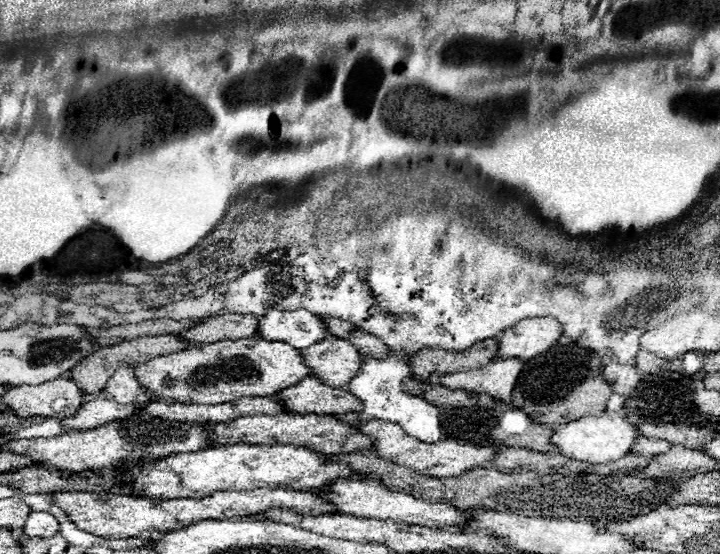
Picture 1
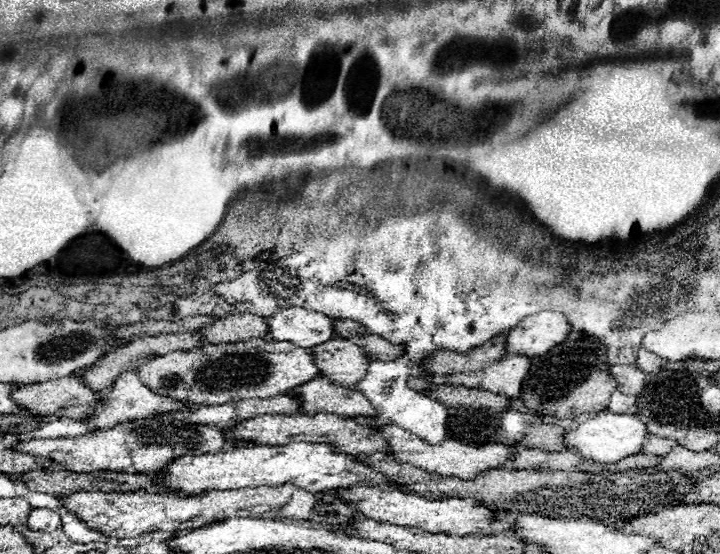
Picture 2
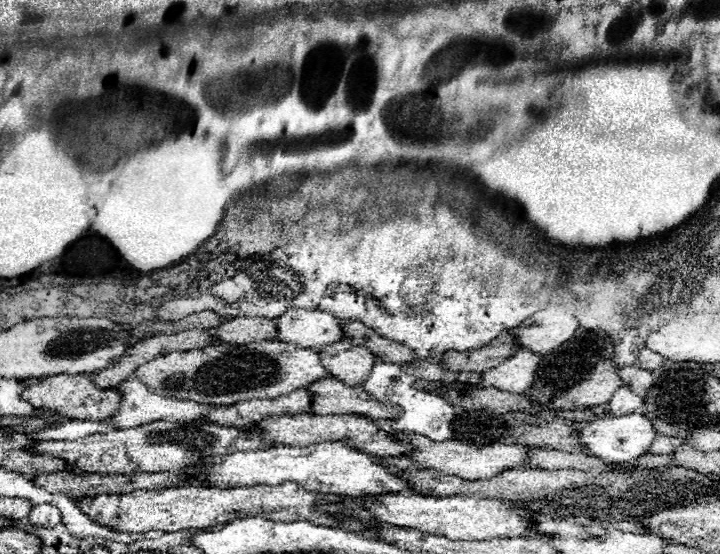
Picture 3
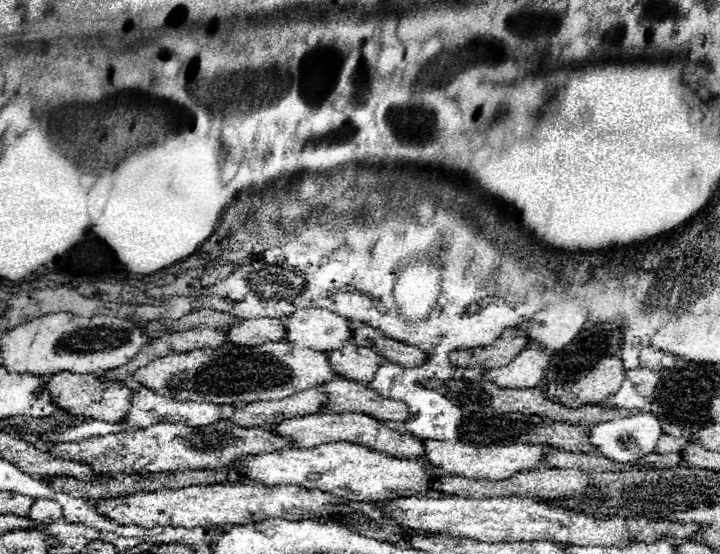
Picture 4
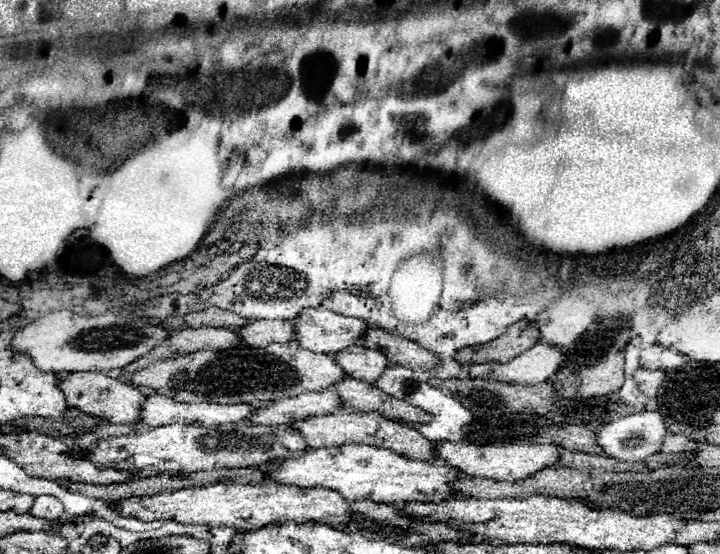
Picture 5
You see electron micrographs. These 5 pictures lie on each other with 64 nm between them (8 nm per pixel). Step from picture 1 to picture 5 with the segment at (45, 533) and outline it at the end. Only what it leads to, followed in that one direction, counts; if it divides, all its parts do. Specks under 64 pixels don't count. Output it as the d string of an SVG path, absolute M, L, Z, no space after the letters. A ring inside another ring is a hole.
M36 496L34 506L30 508L30 514L34 514L36 518L60 520L64 516L64 508L54 496Z

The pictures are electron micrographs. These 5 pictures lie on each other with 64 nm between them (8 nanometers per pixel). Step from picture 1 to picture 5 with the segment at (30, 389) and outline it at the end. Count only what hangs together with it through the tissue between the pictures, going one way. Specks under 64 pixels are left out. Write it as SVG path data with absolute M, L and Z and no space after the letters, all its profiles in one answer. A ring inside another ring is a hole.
M68 372L60 376L58 388L64 392L66 404L84 414L98 416L114 424L138 424L140 422L140 406L144 398L142 392L116 378L104 376L100 372Z

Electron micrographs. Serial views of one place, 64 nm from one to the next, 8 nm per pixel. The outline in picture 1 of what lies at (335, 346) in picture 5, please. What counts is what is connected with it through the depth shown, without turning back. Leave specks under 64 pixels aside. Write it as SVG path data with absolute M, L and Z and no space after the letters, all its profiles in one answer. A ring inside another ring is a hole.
M270 310L258 318L258 336L260 338L274 338L278 342L288 342L290 346L302 350L318 338L326 338L324 322L308 310Z

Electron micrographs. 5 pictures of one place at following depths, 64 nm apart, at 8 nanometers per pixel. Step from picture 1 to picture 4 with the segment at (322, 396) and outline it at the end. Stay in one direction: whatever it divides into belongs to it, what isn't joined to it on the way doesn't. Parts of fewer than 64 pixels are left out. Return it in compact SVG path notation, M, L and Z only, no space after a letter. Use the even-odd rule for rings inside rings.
M330 380L318 386L318 390L328 394L328 404L322 406L322 412L342 412L342 410L362 410L380 420L402 422L408 418L408 410L398 400L386 400L374 390L368 390L360 382L348 380Z

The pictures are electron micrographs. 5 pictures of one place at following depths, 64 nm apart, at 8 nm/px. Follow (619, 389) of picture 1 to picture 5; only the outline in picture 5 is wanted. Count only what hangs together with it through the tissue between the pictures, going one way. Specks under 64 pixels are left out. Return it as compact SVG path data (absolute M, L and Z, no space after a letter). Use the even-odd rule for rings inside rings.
M640 368L634 372L634 380L638 382L642 394L646 394L648 398L654 398L656 392L658 392L658 386L664 382L664 372L660 370L646 370L646 368Z

